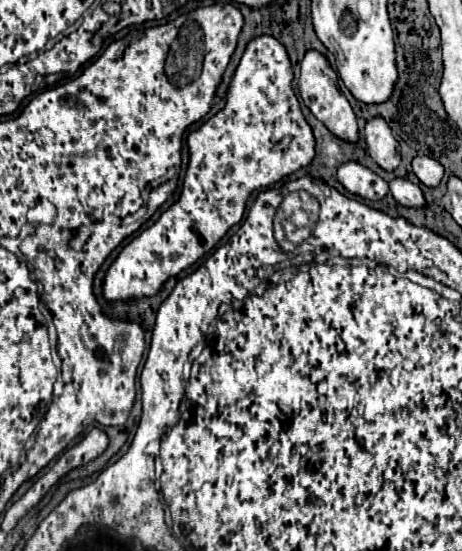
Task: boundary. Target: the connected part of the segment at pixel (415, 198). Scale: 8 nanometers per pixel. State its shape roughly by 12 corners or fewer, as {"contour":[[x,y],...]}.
{"contour":[[393,178],[389,192],[399,204],[425,206],[417,184]]}

